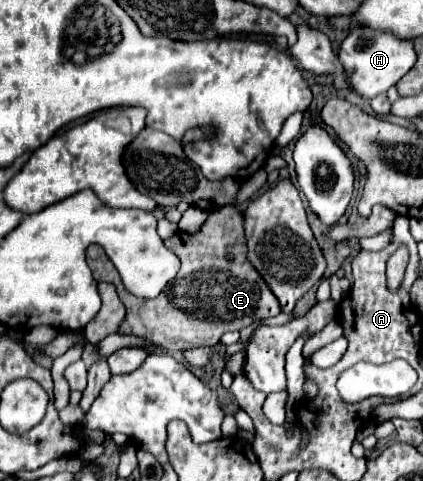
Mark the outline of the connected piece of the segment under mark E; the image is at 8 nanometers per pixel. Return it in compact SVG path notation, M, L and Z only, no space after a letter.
M234 206L212 210L196 234L178 232L164 240L164 244L180 258L182 268L174 282L170 282L156 298L136 298L134 294L128 294L106 252L96 244L88 248L86 260L96 280L112 282L126 306L126 320L122 322L120 332L150 338L162 350L188 350L198 344L216 346L224 332L242 330L262 318L280 314L276 296L260 274L246 262L242 214Z

